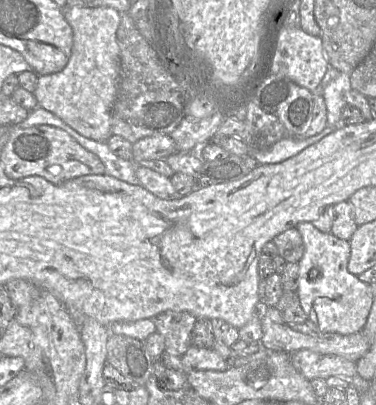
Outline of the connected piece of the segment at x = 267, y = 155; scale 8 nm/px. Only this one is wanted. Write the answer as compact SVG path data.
M340 123L336 127L327 125L319 134L308 138L284 137L267 150L251 151L247 155L251 155L259 164L276 164L285 161L303 151L305 148L317 143L327 135L334 131L344 128L344 123Z

